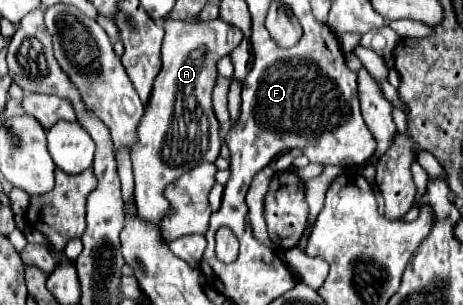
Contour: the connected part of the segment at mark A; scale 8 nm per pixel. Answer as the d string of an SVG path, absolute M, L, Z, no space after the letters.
M220 18L200 24L166 20L164 30L162 70L154 80L150 100L138 124L138 142L132 146L138 214L154 224L160 224L160 218L170 206L162 194L164 188L184 172L198 166L200 154L202 162L214 162L220 154L220 126L212 110L212 90L218 78L216 62L230 54L244 38L238 28Z

